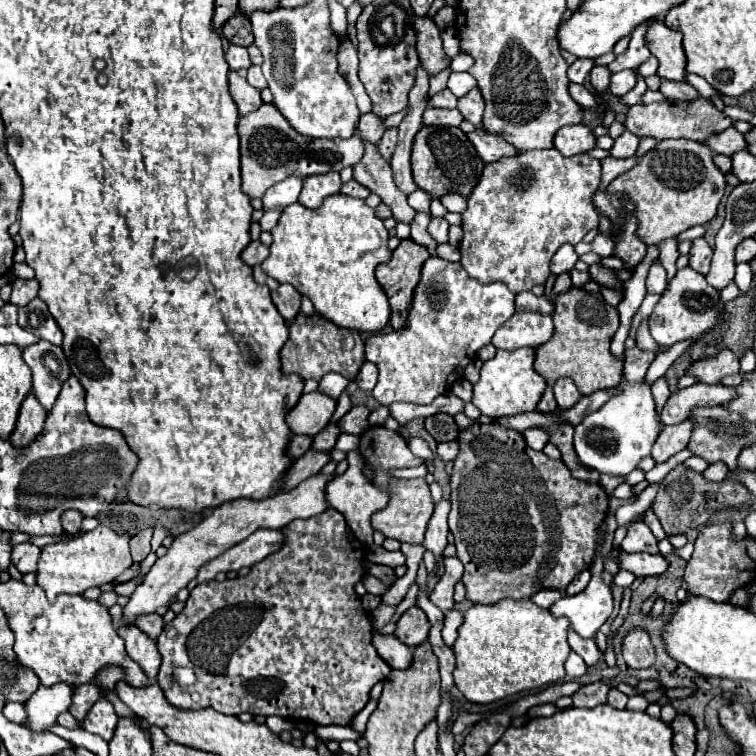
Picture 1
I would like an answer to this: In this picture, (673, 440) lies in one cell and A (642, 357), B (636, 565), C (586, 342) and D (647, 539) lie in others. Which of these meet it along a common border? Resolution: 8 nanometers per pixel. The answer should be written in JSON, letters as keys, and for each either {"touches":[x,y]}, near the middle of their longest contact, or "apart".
{"A":"apart","B":"apart","C":"apart","D":"apart"}

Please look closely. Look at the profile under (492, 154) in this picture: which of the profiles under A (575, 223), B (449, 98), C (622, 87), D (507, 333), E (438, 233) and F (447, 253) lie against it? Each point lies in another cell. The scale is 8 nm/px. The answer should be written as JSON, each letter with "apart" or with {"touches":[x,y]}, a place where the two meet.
{"A":{"touches":[502,157]},"B":"apart","C":"apart","D":"apart","E":"apart","F":"apart"}

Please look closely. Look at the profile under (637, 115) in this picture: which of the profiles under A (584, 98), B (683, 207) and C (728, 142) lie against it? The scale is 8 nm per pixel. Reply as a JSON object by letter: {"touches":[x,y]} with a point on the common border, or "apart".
{"A":"apart","B":{"touches":[682,137]},"C":{"touches":[716,132]}}

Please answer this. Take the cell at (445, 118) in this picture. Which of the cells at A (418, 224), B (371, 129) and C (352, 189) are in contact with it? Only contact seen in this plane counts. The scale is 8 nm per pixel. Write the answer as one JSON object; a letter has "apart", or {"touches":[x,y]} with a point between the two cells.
{"A":"apart","B":"apart","C":"apart"}

